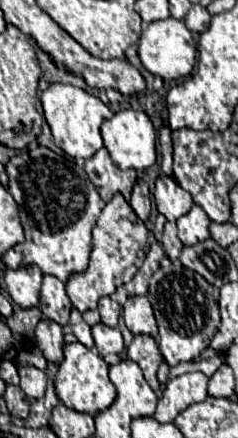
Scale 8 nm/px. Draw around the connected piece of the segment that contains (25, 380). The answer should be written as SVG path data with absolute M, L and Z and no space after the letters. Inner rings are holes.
M20 366L18 368L20 374L20 388L24 390L24 394L32 400L32 398L42 398L46 392L46 374L34 366Z

